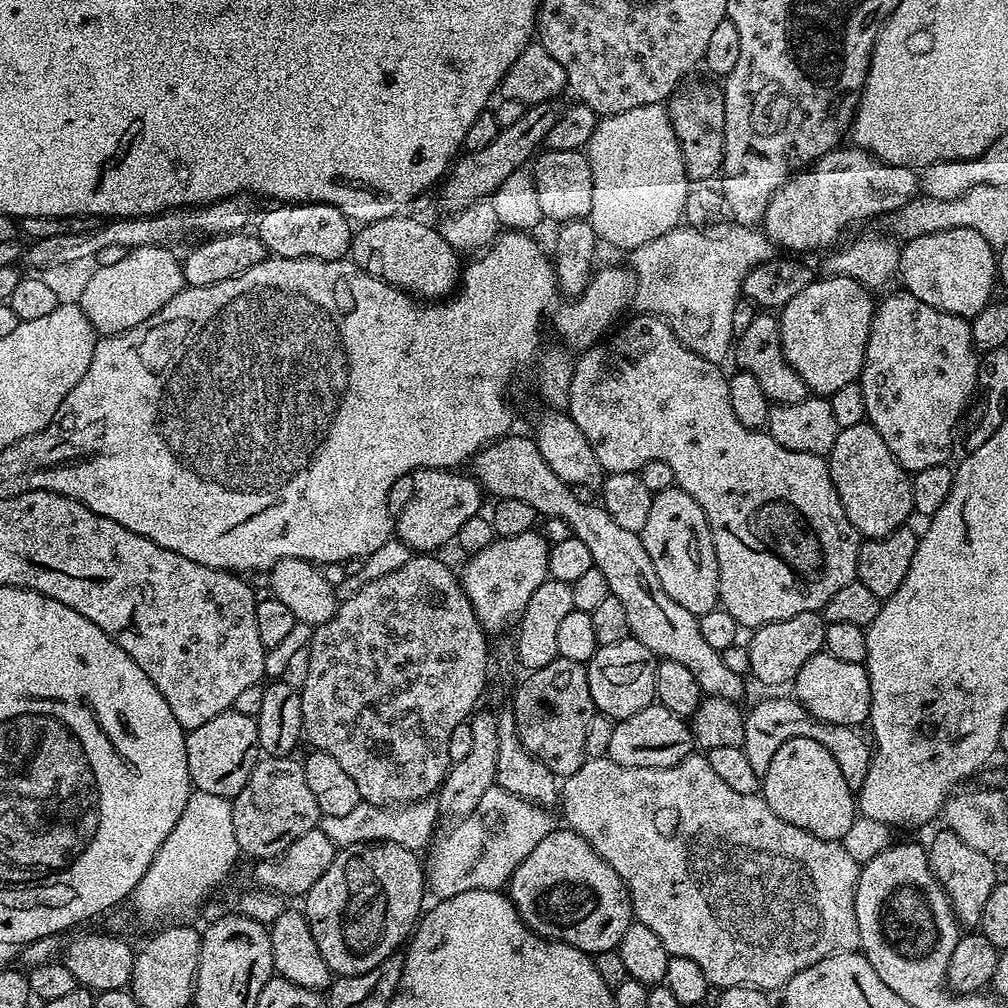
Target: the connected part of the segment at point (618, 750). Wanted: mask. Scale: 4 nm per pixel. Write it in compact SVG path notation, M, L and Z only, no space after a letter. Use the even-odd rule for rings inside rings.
M653 702L650 706L638 710L638 714L630 714L630 718L613 723L607 759L635 768L669 768L685 760L693 748L689 721L666 710L666 706L659 702Z

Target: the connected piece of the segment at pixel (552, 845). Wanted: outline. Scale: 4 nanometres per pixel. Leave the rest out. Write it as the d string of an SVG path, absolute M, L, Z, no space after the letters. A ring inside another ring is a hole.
M567 826L548 832L526 854L526 862L514 870L506 892L531 932L545 940L561 940L589 954L619 949L622 934L634 923L628 888L614 874L614 866L603 860L586 838Z

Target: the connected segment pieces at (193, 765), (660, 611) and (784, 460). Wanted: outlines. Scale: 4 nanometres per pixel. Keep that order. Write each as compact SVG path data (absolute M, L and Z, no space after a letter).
M229 710L202 722L185 735L186 766L193 789L206 794L234 797L246 786L257 760L261 759L260 739L255 719Z
M506 435L472 457L470 472L481 489L485 493L493 492L493 497L501 500L526 502L530 506L534 506L534 510L541 517L566 518L572 534L589 548L592 555L592 566L602 570L602 574L606 574L606 586L610 586L612 595L618 598L618 602L622 602L622 606L626 610L626 622L630 635L638 642L642 642L642 646L646 646L646 650L650 650L653 656L682 662L682 666L686 666L686 670L690 670L690 674L694 674L696 685L699 686L704 696L717 696L723 700L739 701L739 696L744 692L745 677L734 674L734 670L726 670L726 662L721 652L714 650L714 646L709 646L702 639L699 619L694 614L690 614L690 610L678 606L678 602L674 602L674 598L670 598L670 594L666 594L666 590L662 590L662 582L658 582L658 573L654 570L654 562L650 562L650 554L646 554L646 546L641 542L640 534L618 526L618 522L614 522L614 518L610 518L610 514L599 503L586 506L584 503L578 502L578 498L574 498L569 484L562 482L562 478L558 478L558 474L554 474L554 470L550 470L550 466L546 466L546 458L542 458L535 439L528 437L527 440L524 436L516 435Z
M636 314L633 317L633 320L625 319L607 338L579 353L580 361L577 359L572 369L567 415L571 416L578 430L586 434L586 442L590 442L594 454L598 454L598 462L604 467L605 473L639 472L640 467L651 460L666 462L666 466L674 470L678 487L690 494L690 498L694 498L694 502L702 506L702 514L706 514L718 562L719 607L724 608L730 614L730 618L737 620L741 629L755 630L770 622L782 622L782 618L794 618L794 614L820 612L826 606L826 602L830 602L830 598L834 598L834 594L842 590L842 586L856 580L858 550L862 543L860 533L854 530L850 518L846 518L846 510L838 498L838 490L832 485L827 459L814 454L798 454L794 450L786 450L786 446L774 442L774 438L768 435L767 431L742 426L742 422L734 418L734 410L730 406L728 376L723 372L725 369L690 351L661 317L651 314Z

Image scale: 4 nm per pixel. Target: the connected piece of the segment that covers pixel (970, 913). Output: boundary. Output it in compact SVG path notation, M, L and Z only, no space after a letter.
M940 830L940 833L929 843L926 848L928 854L928 865L932 867L932 875L938 883L944 887L948 895L948 901L952 903L952 909L956 912L956 919L961 925L979 925L982 918L982 909L986 907L986 898L994 890L998 882L998 865L986 854L978 854L971 846L966 846L958 834L947 830Z

